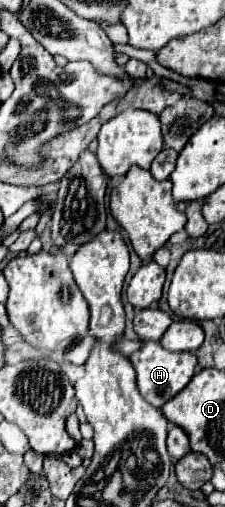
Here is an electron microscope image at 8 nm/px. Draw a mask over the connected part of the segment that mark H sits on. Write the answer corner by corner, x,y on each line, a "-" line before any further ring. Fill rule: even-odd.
142,342
142,346
132,352
130,362
136,370
136,386
140,394
156,408
162,408
168,400
172,400
194,376
196,356
190,352
170,352
160,346
160,342

